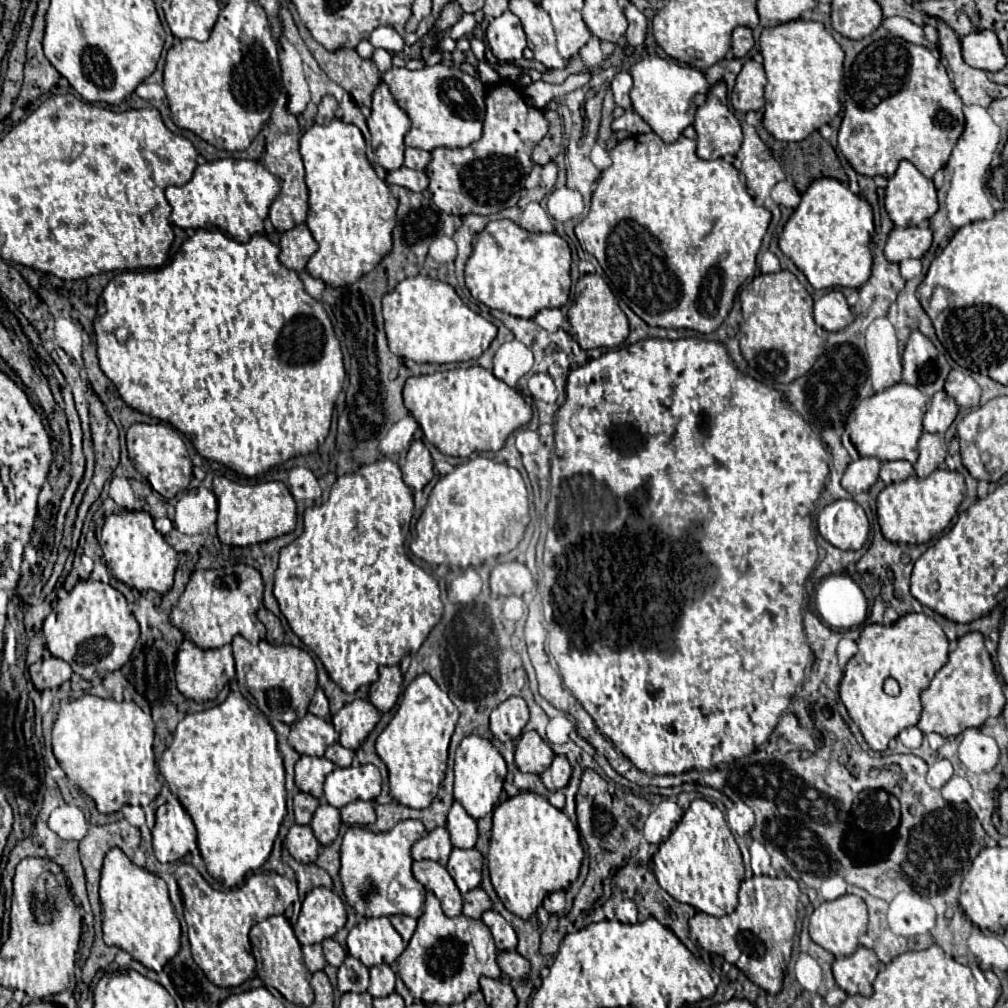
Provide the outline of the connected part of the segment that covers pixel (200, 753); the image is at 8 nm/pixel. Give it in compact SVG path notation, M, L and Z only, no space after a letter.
M230 692L222 704L188 714L178 724L174 740L162 754L158 768L196 824L198 848L208 874L228 888L240 886L248 872L258 870L268 860L286 816L285 769L276 744L276 732L266 716L256 712L240 692Z

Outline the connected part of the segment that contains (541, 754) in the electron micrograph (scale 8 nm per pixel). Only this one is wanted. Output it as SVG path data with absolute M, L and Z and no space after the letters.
M524 732L518 740L514 764L520 772L542 774L554 758L552 748L538 736L538 732Z

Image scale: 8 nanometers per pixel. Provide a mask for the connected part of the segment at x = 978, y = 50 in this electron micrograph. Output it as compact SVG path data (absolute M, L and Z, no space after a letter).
M978 30L974 34L966 34L960 38L964 62L972 68L996 72L1004 68L1006 58L1002 54L1000 42L992 30Z

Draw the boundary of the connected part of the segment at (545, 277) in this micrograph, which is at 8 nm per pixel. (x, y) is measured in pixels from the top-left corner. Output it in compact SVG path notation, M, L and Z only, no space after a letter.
M494 220L478 234L472 256L466 262L466 288L488 308L502 310L518 318L534 318L542 308L562 308L570 296L570 248L556 232L532 234L512 220Z

